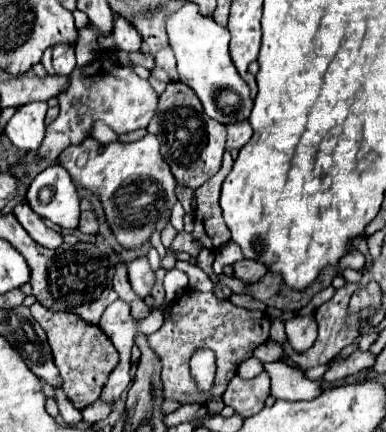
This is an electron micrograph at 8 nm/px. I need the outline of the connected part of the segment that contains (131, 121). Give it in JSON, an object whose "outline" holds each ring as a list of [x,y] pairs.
{"outline":[[[101,54],[85,68],[75,68],[69,78],[69,88],[57,96],[61,114],[53,124],[47,126],[47,134],[41,144],[39,156],[45,160],[55,160],[67,146],[85,140],[91,134],[95,120],[103,120],[117,134],[127,134],[147,128],[155,116],[159,96],[153,86],[147,80],[141,80],[133,68],[111,62],[107,54]]]}

